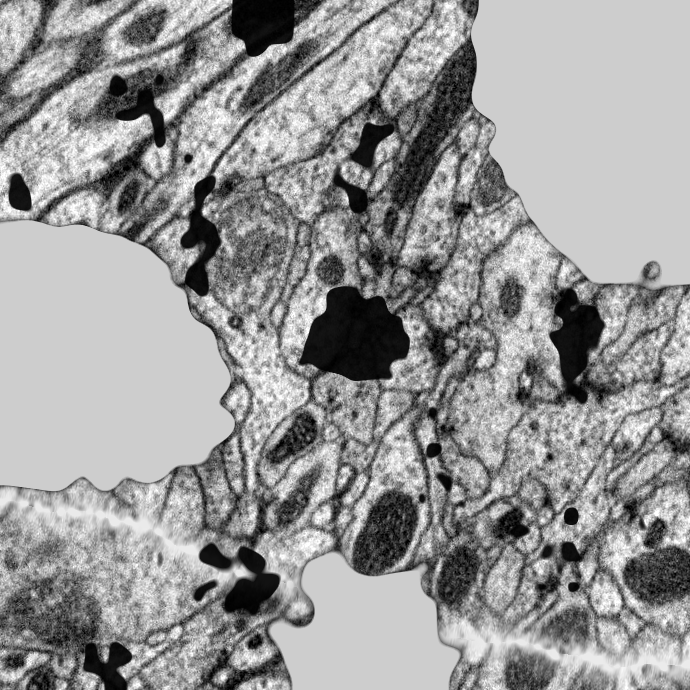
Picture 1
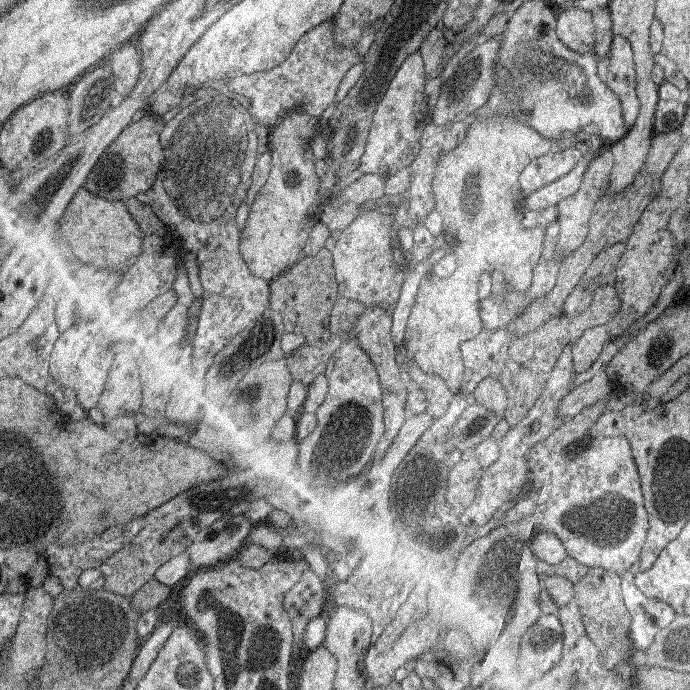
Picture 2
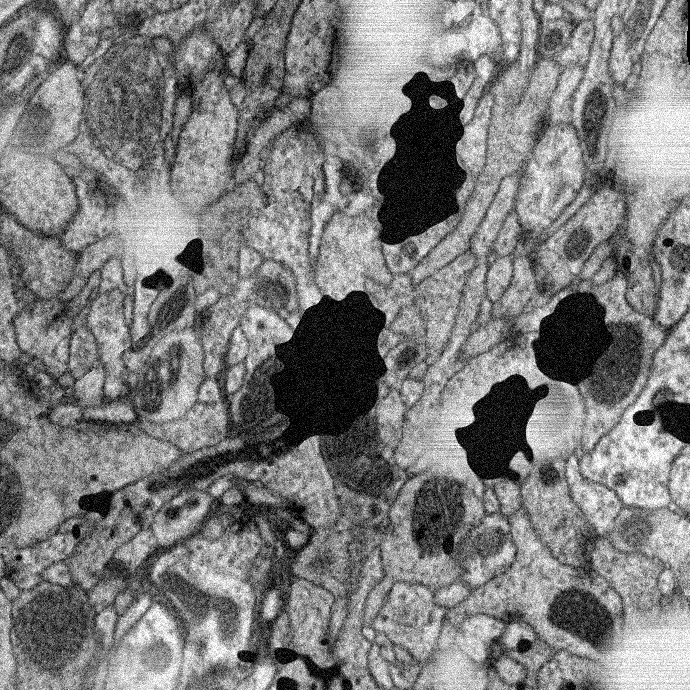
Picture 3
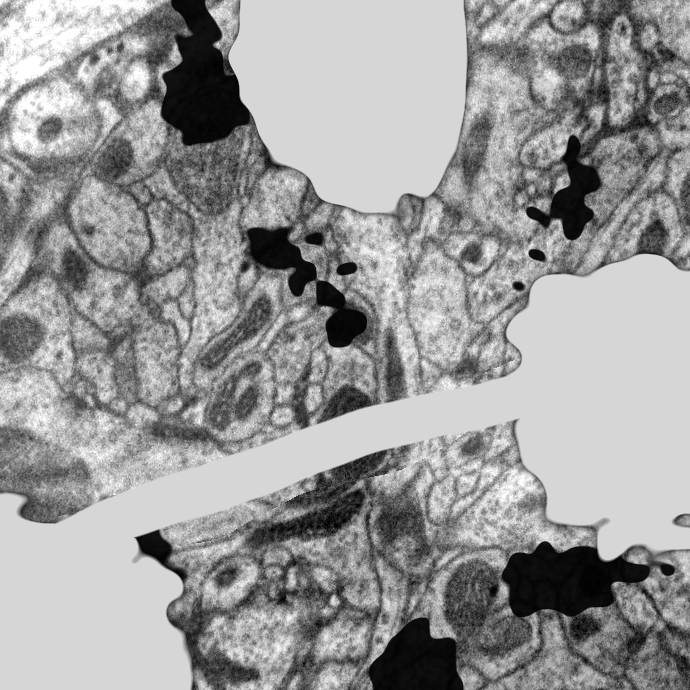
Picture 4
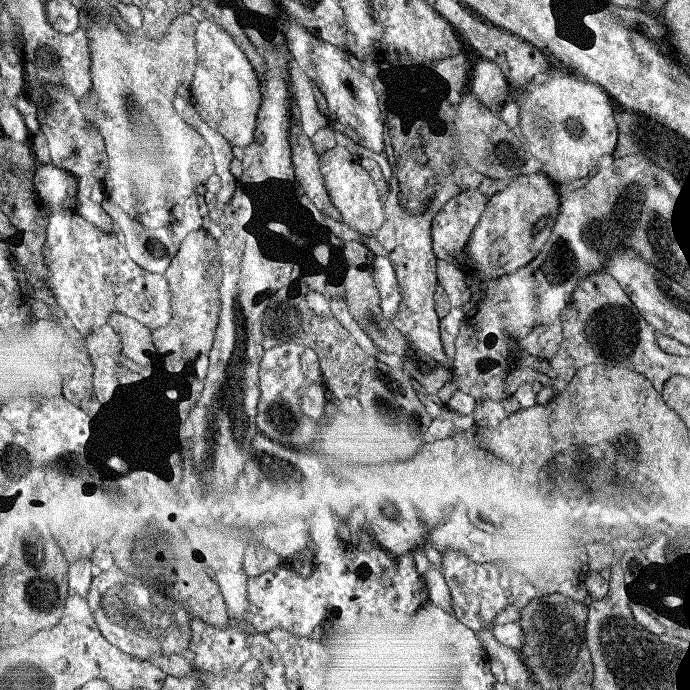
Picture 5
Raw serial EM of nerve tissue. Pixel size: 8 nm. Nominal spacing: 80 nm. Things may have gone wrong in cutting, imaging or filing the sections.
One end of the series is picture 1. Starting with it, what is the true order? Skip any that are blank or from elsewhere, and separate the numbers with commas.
1, 2, 3, 4, 5

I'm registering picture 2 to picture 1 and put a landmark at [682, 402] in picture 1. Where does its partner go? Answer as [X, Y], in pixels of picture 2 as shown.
[626, 347]

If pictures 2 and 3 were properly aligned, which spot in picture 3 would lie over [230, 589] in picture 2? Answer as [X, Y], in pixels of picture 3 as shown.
[189, 569]

